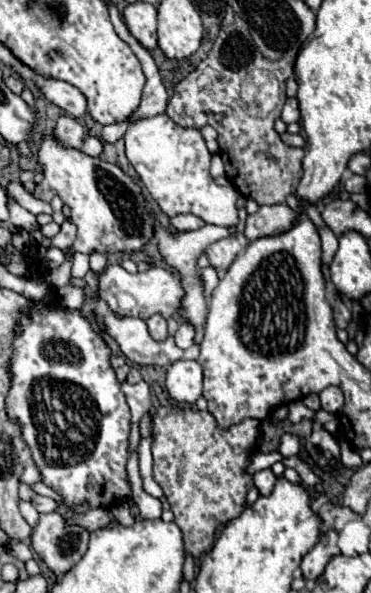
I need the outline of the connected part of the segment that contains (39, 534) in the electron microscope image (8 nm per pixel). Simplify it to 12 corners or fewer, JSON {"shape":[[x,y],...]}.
{"shape":[[40,515],[32,547],[56,577],[82,559],[88,529]]}

